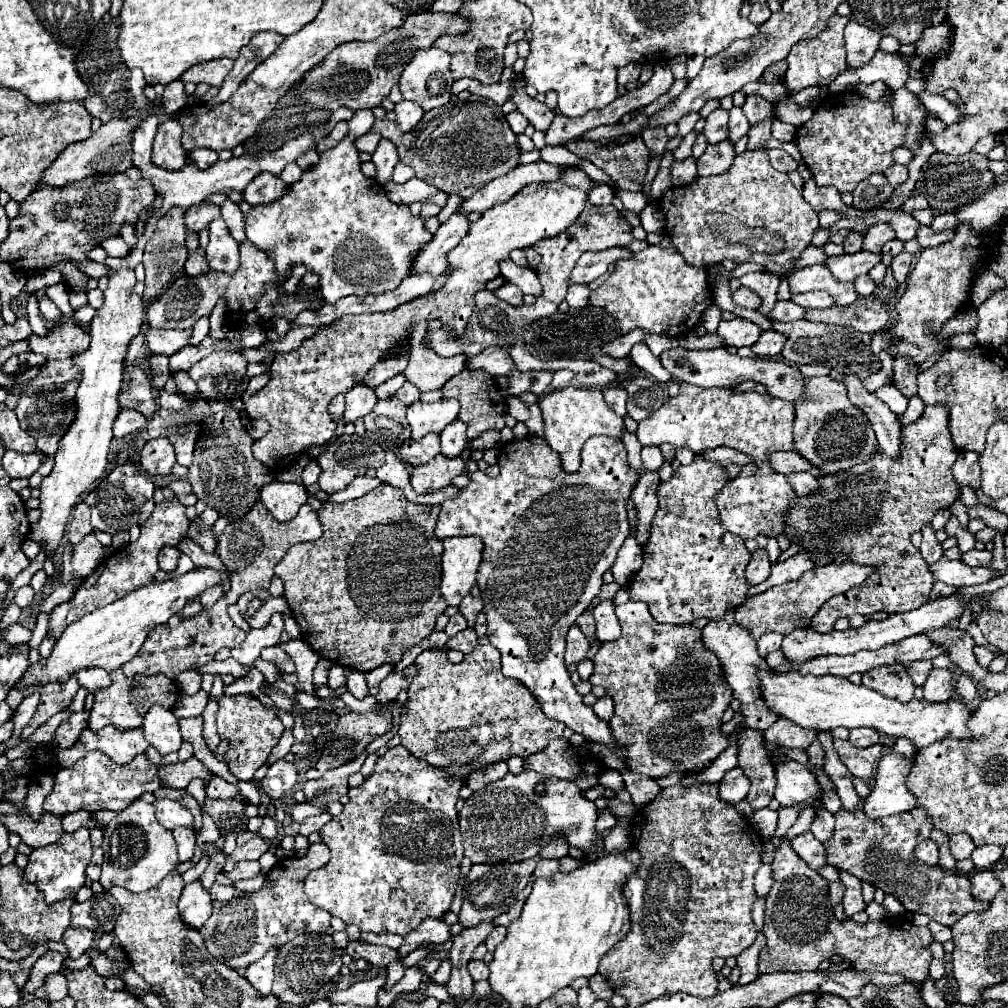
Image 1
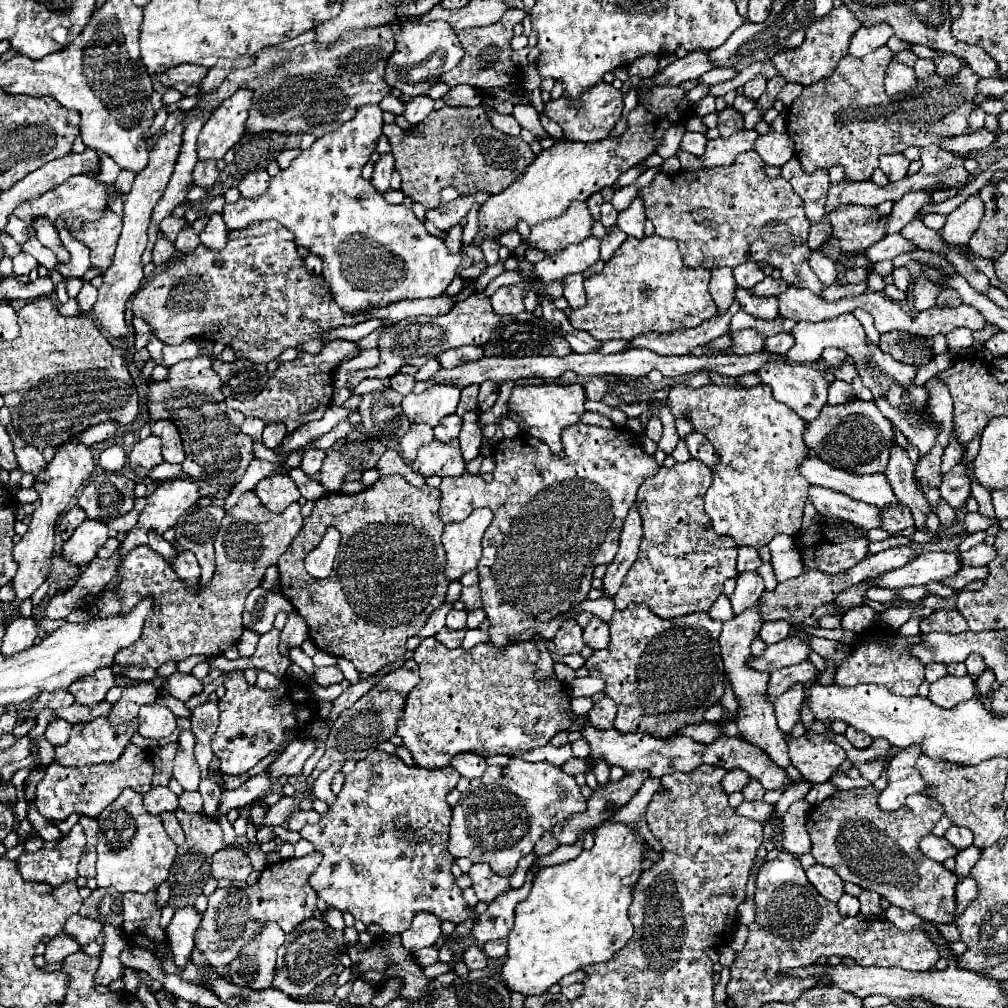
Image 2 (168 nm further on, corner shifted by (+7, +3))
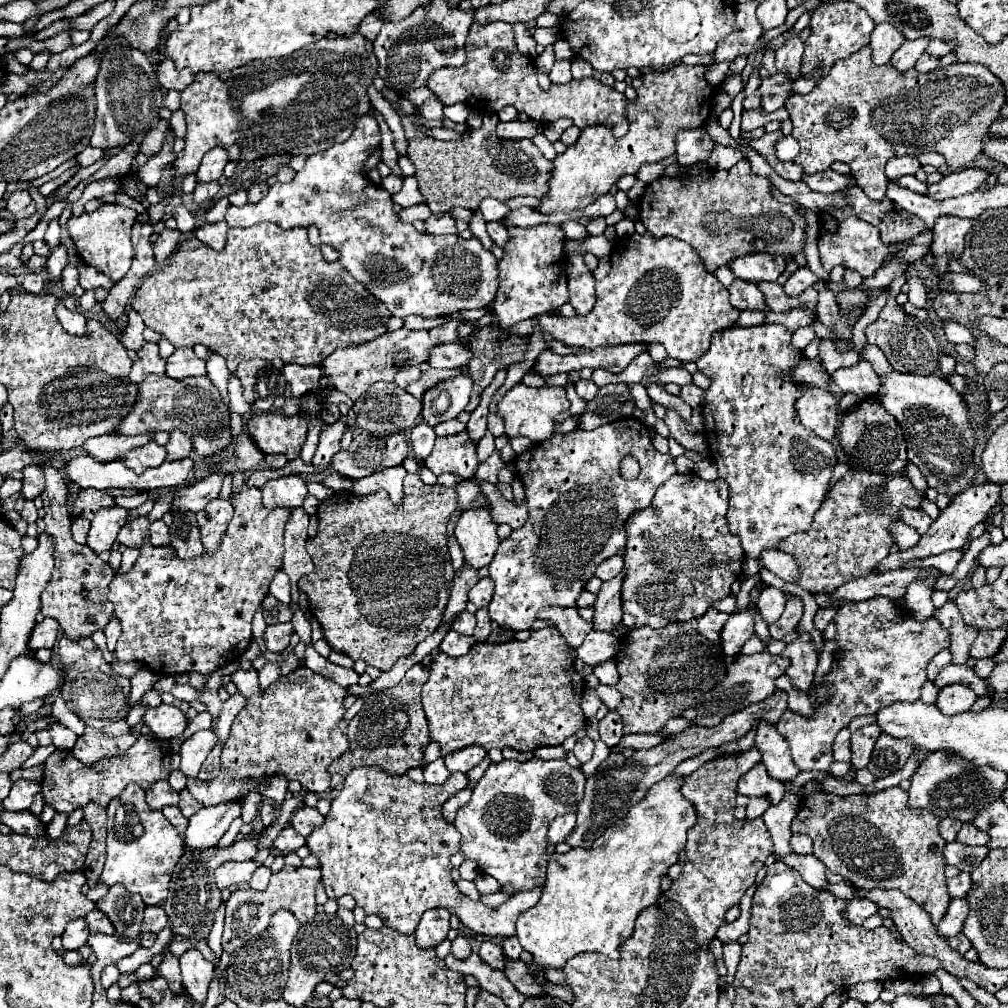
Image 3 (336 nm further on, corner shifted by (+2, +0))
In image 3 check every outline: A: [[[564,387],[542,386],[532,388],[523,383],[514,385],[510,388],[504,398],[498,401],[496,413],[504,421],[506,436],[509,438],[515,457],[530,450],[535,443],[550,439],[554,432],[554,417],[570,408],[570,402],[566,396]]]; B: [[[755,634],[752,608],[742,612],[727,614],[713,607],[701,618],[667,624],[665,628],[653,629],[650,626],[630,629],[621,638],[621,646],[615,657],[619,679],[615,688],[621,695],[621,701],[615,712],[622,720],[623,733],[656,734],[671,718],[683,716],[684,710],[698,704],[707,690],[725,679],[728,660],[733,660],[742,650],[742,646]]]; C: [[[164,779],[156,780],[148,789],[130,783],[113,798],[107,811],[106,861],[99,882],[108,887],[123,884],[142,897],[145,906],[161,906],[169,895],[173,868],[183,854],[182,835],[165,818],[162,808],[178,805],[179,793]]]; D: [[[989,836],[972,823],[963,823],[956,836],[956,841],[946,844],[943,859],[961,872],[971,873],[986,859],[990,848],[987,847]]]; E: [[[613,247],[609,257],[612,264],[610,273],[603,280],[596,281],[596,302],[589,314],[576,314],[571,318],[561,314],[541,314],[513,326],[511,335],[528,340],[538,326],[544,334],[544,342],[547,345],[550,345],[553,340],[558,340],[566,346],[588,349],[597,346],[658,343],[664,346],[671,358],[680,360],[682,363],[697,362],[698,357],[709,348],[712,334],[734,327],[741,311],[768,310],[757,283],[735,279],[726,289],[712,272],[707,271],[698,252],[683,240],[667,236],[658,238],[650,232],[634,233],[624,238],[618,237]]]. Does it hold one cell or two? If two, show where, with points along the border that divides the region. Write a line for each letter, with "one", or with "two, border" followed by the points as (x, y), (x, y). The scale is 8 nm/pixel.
A: two, border (509, 439), (517, 435), (525, 436), (534, 443)
B: two, border (729, 615), (722, 625), (720, 632), (721, 652), (728, 659)
C: two, border (145, 789), (145, 801), (153, 809), (161, 810)
D: two, border (956, 841), (968, 845), (986, 845)
E: two, border (727, 289), (728, 300), (740, 311)

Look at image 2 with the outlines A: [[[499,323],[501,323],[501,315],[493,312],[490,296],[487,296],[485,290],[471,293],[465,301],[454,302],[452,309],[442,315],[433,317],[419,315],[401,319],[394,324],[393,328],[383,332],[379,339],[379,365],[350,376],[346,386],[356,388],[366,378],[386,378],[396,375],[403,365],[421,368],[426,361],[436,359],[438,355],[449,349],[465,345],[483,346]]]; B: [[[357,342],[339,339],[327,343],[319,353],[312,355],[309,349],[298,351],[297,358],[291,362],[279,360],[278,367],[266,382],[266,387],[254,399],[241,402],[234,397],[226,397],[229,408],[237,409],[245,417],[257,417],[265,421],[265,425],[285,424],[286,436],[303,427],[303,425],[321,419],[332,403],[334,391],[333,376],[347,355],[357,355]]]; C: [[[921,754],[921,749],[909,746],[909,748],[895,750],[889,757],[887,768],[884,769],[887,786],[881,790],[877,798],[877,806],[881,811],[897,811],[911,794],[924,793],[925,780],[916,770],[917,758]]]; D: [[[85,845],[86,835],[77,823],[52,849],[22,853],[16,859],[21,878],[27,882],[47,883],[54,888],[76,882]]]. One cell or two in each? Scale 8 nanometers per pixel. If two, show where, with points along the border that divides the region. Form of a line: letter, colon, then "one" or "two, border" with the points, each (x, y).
A: one
B: one
C: one
D: one

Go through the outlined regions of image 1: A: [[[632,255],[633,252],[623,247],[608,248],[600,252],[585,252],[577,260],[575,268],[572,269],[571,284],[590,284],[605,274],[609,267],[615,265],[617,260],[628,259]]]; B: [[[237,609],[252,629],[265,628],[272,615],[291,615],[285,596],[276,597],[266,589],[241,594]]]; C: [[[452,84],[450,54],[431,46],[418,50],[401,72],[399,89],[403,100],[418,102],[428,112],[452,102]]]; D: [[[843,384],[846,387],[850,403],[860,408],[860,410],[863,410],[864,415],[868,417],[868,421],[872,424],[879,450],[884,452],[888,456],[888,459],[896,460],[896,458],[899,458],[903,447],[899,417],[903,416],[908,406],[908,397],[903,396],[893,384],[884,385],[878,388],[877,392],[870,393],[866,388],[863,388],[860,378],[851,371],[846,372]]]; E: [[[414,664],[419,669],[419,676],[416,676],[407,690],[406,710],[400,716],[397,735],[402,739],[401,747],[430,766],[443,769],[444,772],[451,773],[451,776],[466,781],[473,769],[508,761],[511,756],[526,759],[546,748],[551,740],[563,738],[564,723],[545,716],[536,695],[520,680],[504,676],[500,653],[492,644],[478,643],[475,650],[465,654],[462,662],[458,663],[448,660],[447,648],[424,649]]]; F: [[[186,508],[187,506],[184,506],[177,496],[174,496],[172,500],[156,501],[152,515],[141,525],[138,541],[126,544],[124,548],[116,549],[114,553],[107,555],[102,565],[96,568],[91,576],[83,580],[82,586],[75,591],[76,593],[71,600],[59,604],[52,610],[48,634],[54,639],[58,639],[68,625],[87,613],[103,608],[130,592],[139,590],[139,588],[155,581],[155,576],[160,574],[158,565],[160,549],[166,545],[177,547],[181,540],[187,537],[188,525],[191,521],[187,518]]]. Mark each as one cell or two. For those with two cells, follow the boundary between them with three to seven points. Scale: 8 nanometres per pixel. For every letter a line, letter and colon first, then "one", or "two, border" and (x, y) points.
A: one
B: one
C: one
D: two, border (874, 394), (887, 406), (898, 417)
E: one
F: one

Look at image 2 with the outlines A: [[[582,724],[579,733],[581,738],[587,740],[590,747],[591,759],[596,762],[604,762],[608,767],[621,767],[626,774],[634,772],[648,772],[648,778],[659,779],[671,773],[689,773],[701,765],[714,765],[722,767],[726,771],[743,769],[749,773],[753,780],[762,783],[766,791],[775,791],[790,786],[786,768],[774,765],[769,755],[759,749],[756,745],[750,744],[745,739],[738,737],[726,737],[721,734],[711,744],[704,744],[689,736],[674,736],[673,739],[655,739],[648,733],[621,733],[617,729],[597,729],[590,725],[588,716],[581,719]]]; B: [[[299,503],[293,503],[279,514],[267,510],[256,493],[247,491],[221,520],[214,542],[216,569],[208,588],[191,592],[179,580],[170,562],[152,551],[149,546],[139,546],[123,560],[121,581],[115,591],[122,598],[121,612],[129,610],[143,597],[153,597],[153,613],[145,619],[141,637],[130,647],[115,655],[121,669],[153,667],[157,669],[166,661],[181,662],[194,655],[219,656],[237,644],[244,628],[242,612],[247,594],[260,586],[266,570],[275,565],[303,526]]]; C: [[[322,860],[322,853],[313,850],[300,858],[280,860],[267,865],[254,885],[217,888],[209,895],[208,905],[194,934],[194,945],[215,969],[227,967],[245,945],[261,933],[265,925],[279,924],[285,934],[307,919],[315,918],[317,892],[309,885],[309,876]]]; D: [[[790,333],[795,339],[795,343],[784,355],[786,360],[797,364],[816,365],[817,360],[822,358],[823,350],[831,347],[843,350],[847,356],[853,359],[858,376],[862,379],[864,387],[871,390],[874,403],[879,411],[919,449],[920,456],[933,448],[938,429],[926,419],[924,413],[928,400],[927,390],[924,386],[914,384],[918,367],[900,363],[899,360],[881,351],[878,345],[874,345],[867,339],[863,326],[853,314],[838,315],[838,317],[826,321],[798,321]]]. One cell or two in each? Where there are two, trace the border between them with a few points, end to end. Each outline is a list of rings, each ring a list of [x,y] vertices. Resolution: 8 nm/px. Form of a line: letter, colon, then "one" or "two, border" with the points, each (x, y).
A: one
B: one
C: one
D: one

